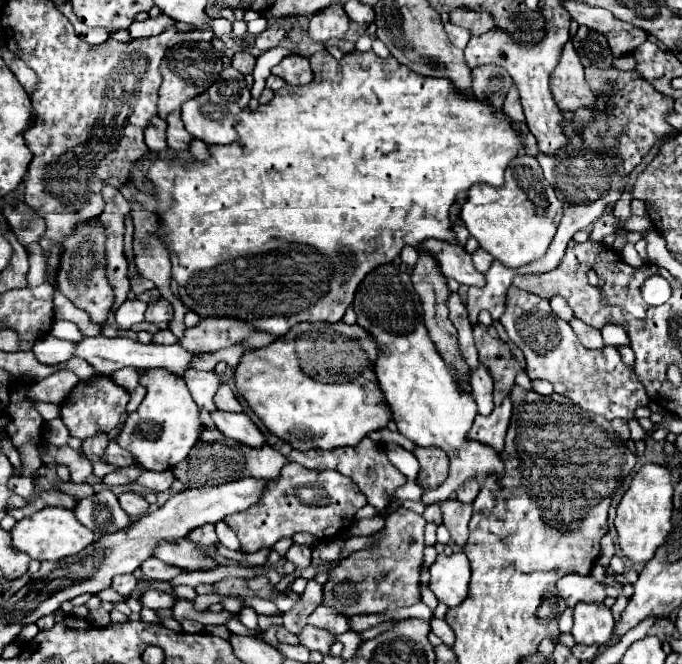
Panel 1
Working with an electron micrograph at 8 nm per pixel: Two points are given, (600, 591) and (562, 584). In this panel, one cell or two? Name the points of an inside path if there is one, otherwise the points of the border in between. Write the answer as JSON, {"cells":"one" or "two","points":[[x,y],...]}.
{"cells":"one","points":[[582,589]]}

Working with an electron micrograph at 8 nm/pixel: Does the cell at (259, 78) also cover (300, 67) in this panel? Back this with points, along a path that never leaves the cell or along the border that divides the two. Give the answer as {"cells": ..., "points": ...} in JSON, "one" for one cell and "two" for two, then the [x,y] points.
{"cells":"two","points":[[271,74],[272,68],[274,66],[277,66],[284,58],[297,55]]}

